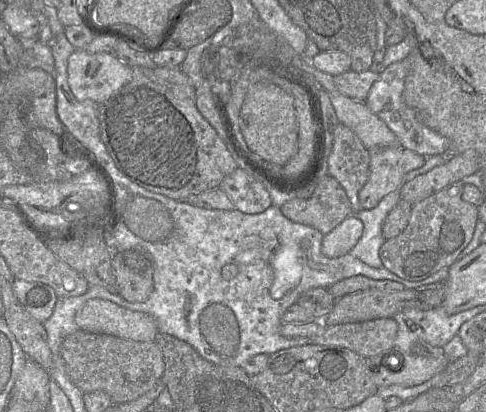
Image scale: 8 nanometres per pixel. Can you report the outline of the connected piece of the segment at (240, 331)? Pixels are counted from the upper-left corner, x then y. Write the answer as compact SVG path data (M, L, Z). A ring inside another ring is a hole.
M64 33L59 34L58 36L53 37L52 36L52 43L51 45L51 50L52 50L52 55L54 58L54 73L53 77L55 80L56 84L56 113L57 116L62 123L62 125L65 128L65 132L68 132L69 137L71 140L77 145L79 149L87 149L93 159L100 164L105 171L109 174L109 176L112 179L114 189L115 189L115 207L116 207L116 212L118 216L118 222L114 230L110 234L106 234L106 243L111 249L112 252L119 252L122 250L125 250L127 248L130 248L132 246L142 246L146 248L153 256L154 259L154 275L153 275L153 282L154 282L154 288L151 293L151 295L142 302L131 302L125 299L126 301L126 308L133 310L133 311L139 311L143 312L146 314L151 315L157 322L158 328L160 332L170 334L172 336L177 337L178 339L181 339L183 341L186 341L189 343L198 353L201 357L204 359L220 365L220 366L229 366L229 367L239 367L243 364L245 360L250 358L251 356L257 355L257 354L266 354L270 355L273 354L279 350L283 349L289 349L292 347L300 346L300 345L305 345L305 344L316 344L313 339L305 338L305 337L293 337L293 338L287 338L284 337L281 332L280 328L281 325L283 324L282 321L282 315L288 309L291 305L296 303L299 299L299 297L306 291L312 288L317 288L317 287L322 287L322 288L328 288L332 284L341 281L343 279L356 276L356 275L363 275L365 277L368 277L370 279L374 280L392 280L398 283L401 283L402 285L405 286L406 289L412 289L412 288L417 288L423 285L428 285L432 283L438 283L438 282L445 282L448 275L449 275L449 268L442 268L433 275L421 280L421 281L409 281L406 279L402 279L401 277L397 276L396 274L392 273L388 269L381 267L381 268L374 268L371 267L364 262L362 262L360 259L357 259L350 255L349 253L340 256L340 257L327 257L322 253L322 239L324 234L322 234L319 230L310 227L308 225L304 225L301 223L294 222L284 216L282 211L280 210L280 207L276 207L274 204L271 204L265 211L261 213L255 213L255 214L248 214L248 213L243 213L237 209L233 210L216 210L216 209L204 209L200 208L197 206L194 206L186 201L177 201L171 198L168 198L164 195L158 194L151 192L142 186L138 185L137 183L133 182L126 174L124 174L115 164L114 160L112 159L111 155L106 149L105 144L103 143L101 139L101 134L100 134L100 126L99 126L99 120L98 120L98 113L97 113L97 105L93 103L92 101L79 101L77 100L74 95L72 94L69 85L68 85L68 77L67 77L67 65L68 65L68 59L70 55L74 52L75 48L70 44L70 42L66 39ZM302 240L308 240L310 242L310 248L306 251L302 251L300 242ZM283 272L286 272L289 274L289 277L285 279L283 277ZM273 282L278 285L278 288L282 284L285 284L285 288L288 288L289 291L280 299L273 299L270 296L270 289L271 286L273 285Z

